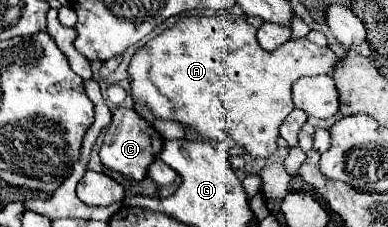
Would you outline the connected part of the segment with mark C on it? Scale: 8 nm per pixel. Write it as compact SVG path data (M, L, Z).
M117 107L113 111L111 123L107 127L107 133L105 133L99 157L101 157L105 167L123 173L129 179L141 181L147 175L149 165L157 159L161 149L163 149L163 137L153 129L151 123L147 123L135 109Z

